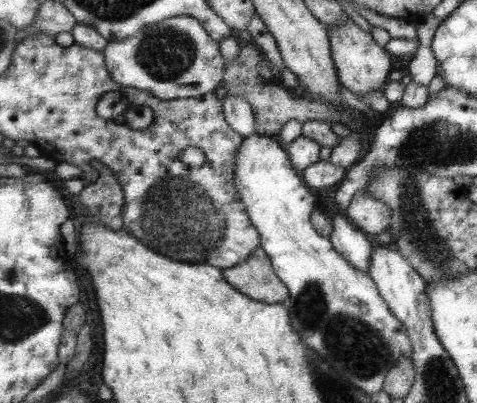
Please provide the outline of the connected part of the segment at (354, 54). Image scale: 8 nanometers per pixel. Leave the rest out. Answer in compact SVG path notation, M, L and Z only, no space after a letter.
M346 22L327 30L332 49L332 59L338 82L348 91L358 95L372 90L384 91L389 86L387 76L391 72L390 54L378 45L370 33L362 31L354 22Z

